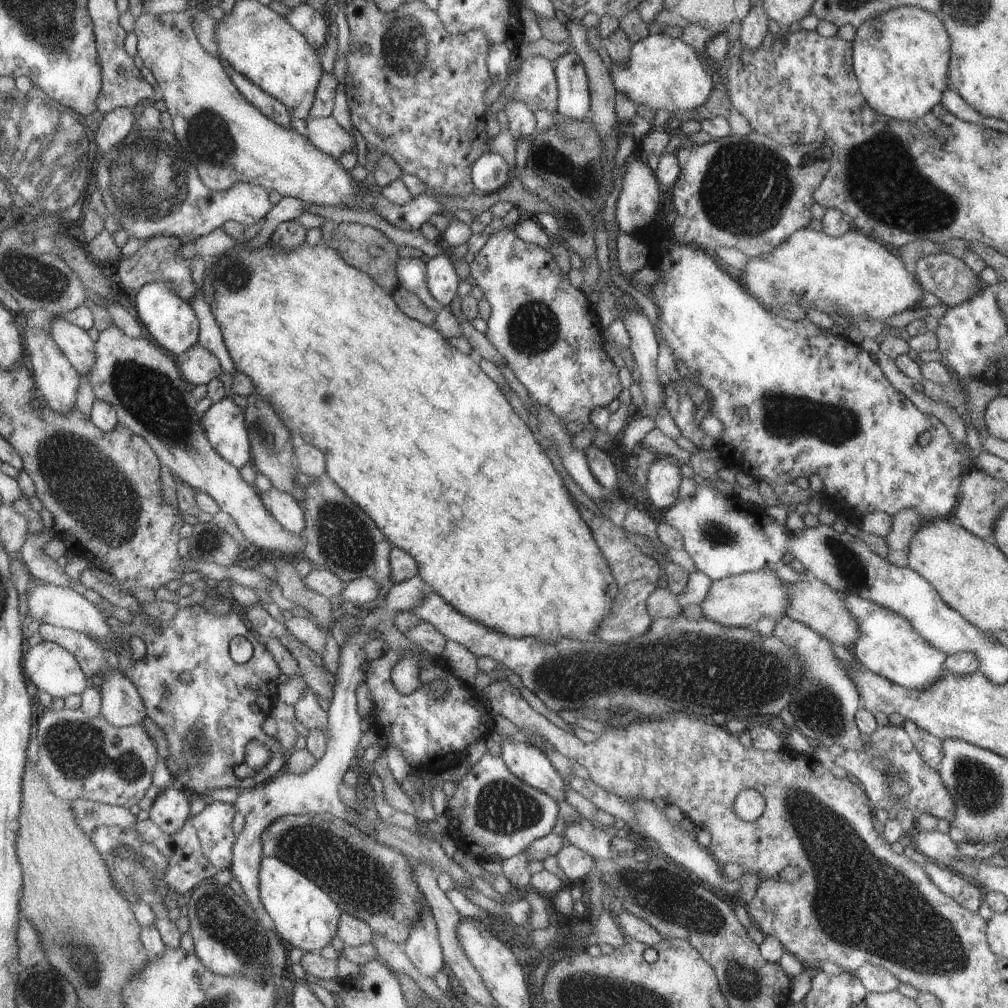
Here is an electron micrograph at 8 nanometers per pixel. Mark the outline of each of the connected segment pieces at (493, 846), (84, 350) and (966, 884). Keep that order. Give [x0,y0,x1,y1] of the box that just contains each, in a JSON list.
[[447,752,558,859],[50,315,95,377],[921,860,983,912]]

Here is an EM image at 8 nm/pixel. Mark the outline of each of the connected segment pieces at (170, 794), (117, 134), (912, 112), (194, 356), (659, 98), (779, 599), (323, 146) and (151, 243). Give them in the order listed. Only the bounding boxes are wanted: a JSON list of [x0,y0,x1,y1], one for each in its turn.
[[148,783,189,834],[94,108,135,153],[851,7,950,121],[174,345,220,387],[607,34,713,111],[699,568,787,629],[304,116,355,159],[117,234,195,301]]

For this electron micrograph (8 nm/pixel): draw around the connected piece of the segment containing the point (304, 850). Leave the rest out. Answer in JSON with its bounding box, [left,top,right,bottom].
[261,814,424,947]

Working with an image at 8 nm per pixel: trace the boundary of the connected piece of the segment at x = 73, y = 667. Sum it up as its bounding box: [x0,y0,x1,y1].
[23,642,91,699]

